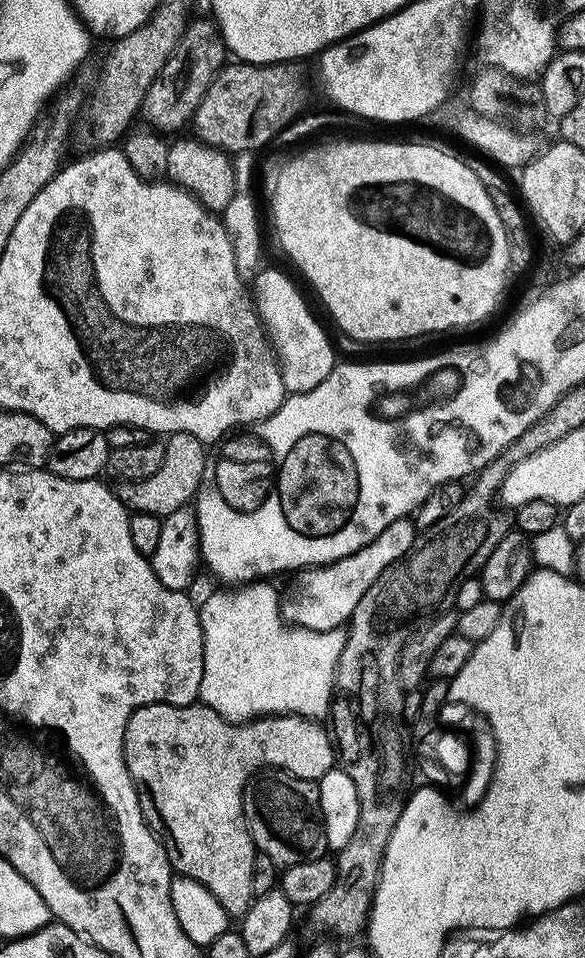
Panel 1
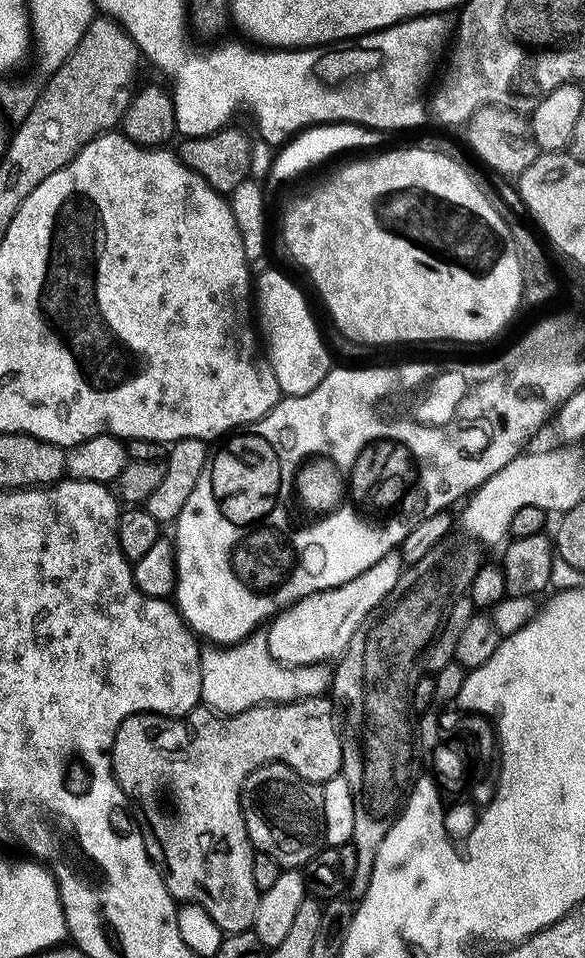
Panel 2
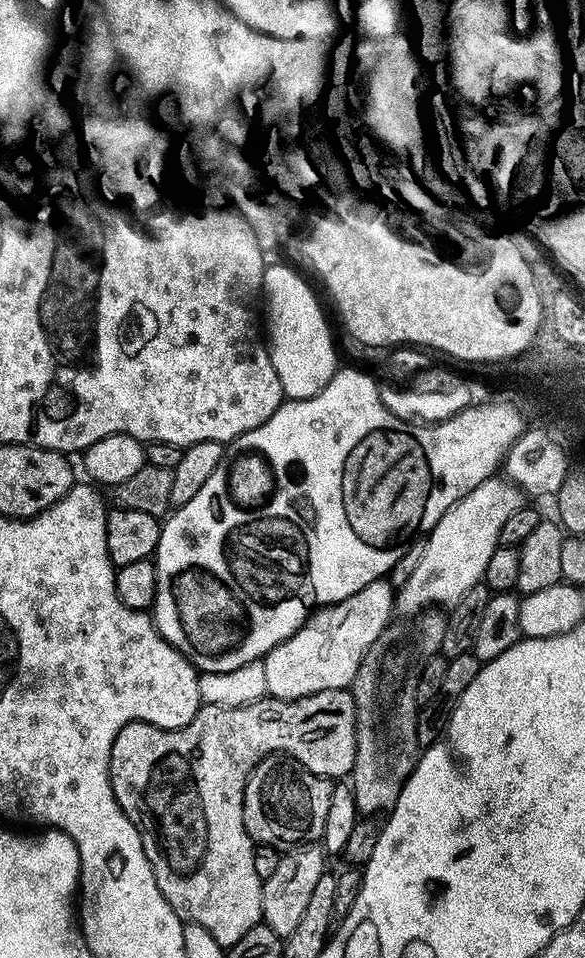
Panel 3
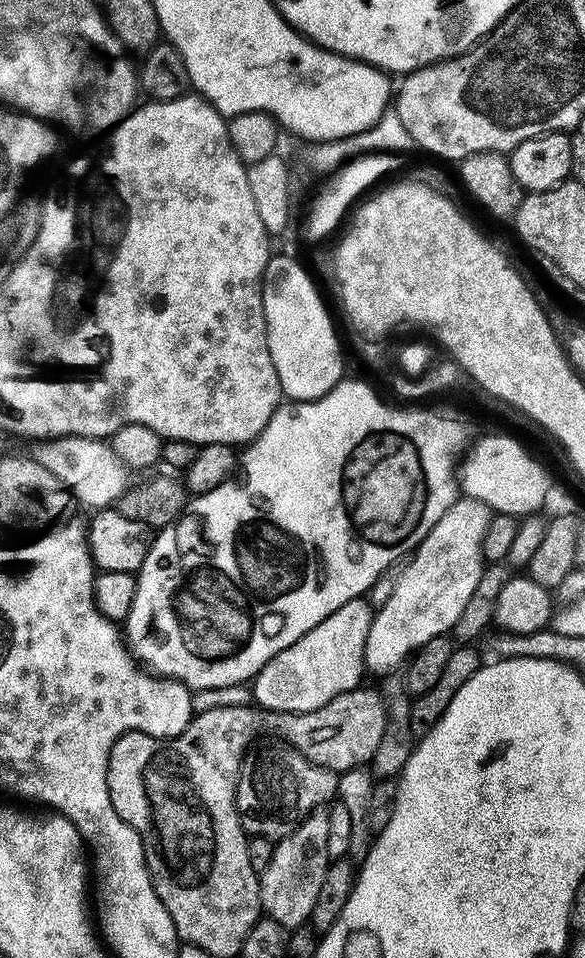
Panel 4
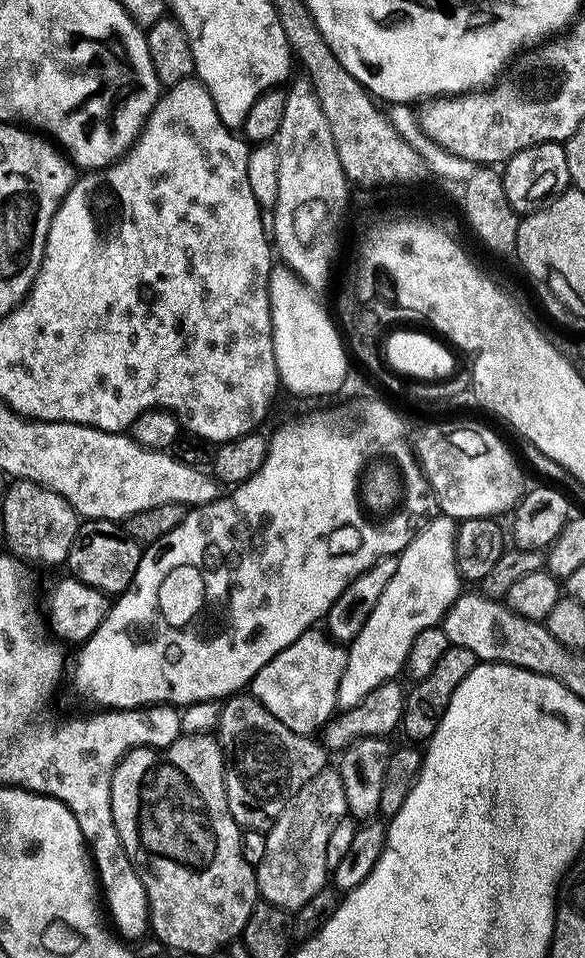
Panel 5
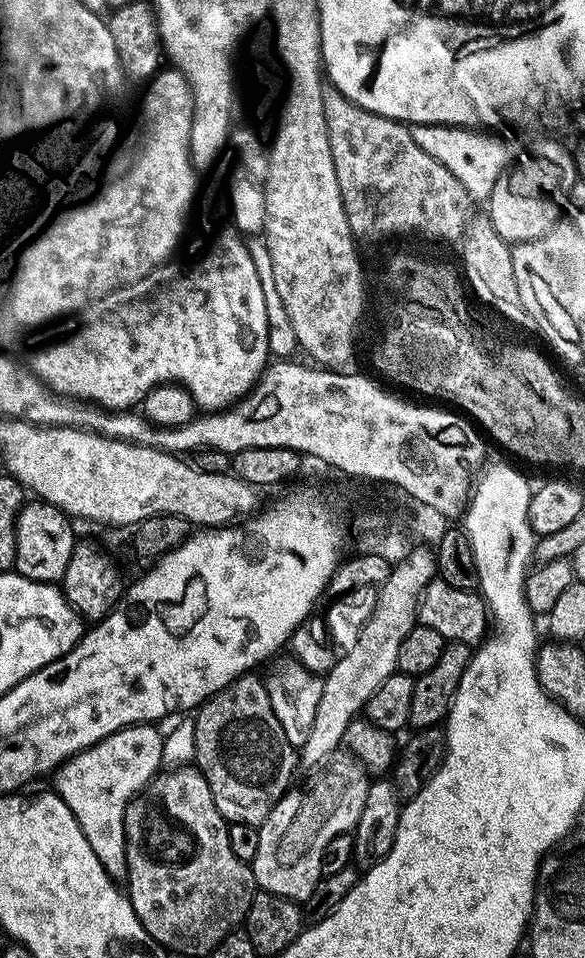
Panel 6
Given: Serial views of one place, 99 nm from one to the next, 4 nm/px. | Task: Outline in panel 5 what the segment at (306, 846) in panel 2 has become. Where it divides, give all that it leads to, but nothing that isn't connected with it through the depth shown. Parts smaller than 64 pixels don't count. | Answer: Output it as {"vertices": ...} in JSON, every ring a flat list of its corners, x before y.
{"vertices":[[237,694,223,701,214,732,226,761,226,802,234,822,244,830,269,829,292,796,330,764,329,749,319,739,300,736,290,726,282,726,251,694]]}

